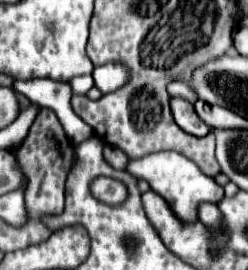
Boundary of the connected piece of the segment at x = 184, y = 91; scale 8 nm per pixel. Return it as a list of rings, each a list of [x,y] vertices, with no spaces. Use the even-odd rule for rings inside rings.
[[[170,81],[170,85],[168,85],[168,93],[170,95],[178,95],[178,97],[184,97],[184,99],[188,99],[188,101],[196,101],[196,93],[188,87],[188,83],[184,83],[184,81]]]

